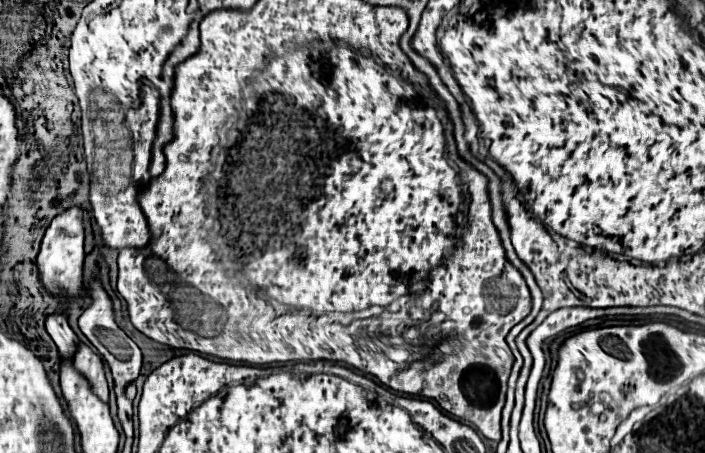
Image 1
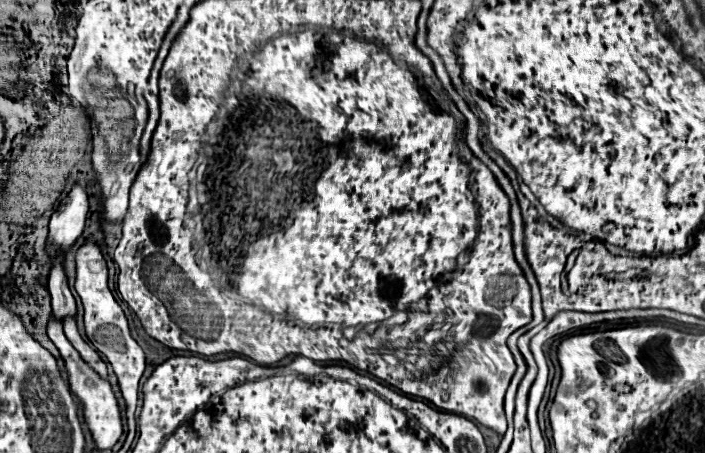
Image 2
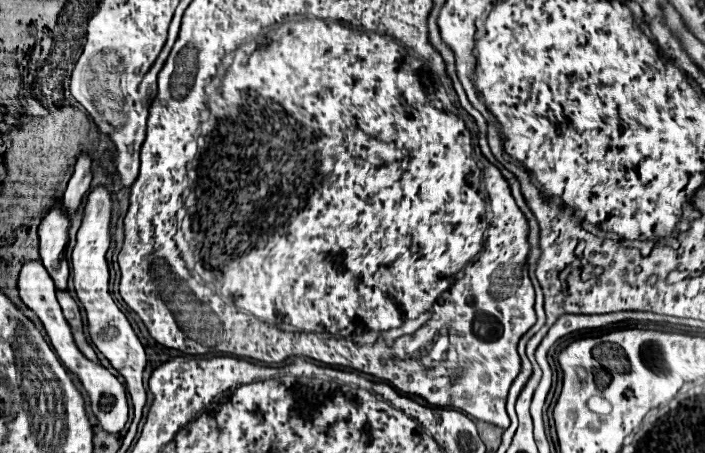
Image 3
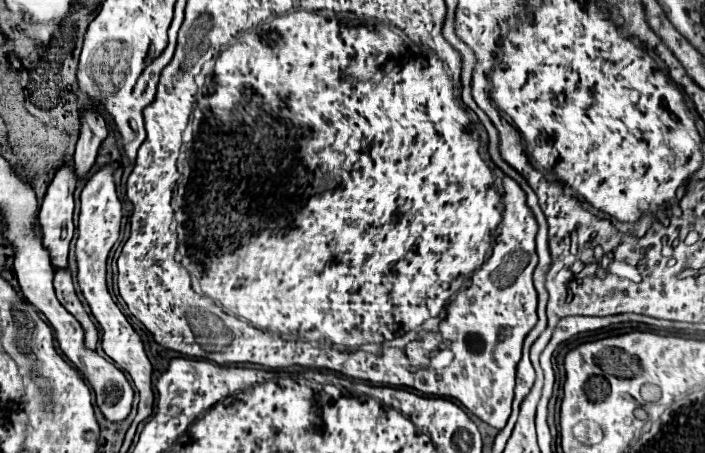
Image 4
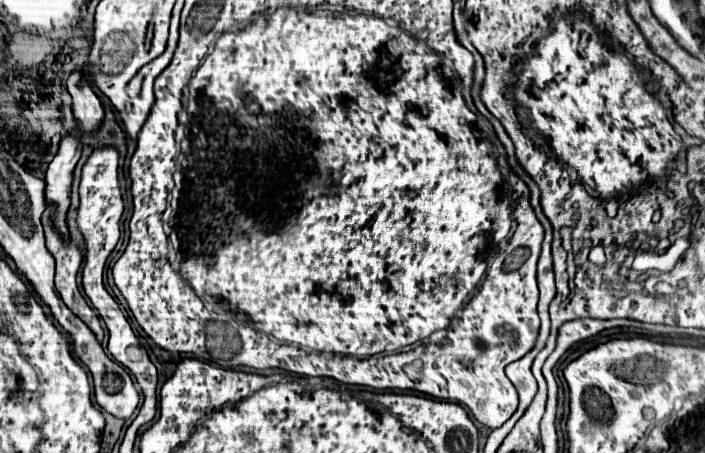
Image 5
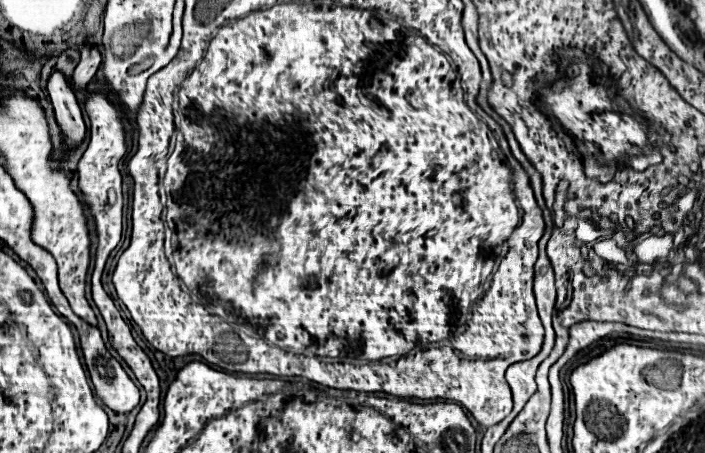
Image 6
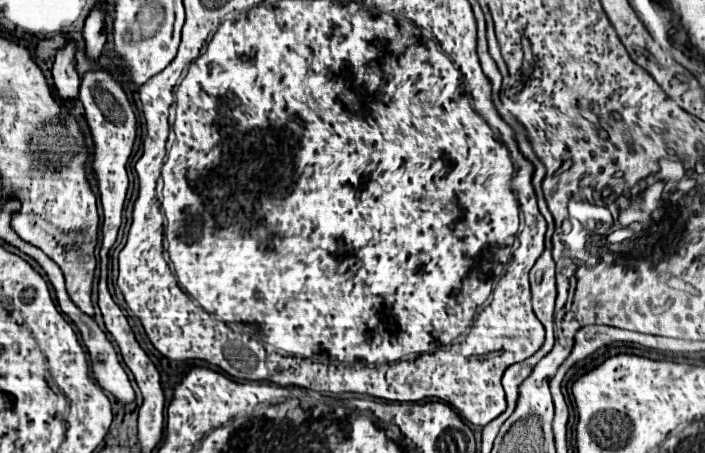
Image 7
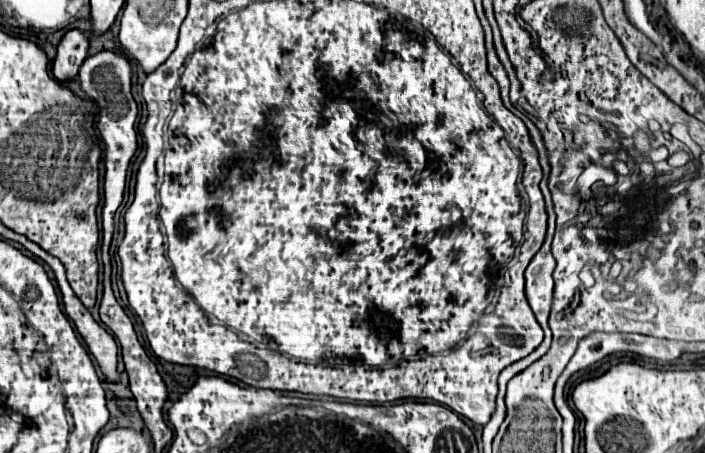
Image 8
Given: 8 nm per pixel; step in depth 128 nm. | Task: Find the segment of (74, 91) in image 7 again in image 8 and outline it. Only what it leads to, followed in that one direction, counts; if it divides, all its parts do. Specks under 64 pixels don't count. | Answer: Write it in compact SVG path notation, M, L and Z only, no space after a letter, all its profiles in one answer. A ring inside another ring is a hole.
M80 30L66 32L58 44L56 58L52 64L52 68L54 68L52 72L54 72L56 80L60 80L60 82L74 80L78 76L80 64L86 58L86 52L88 52L88 36Z

